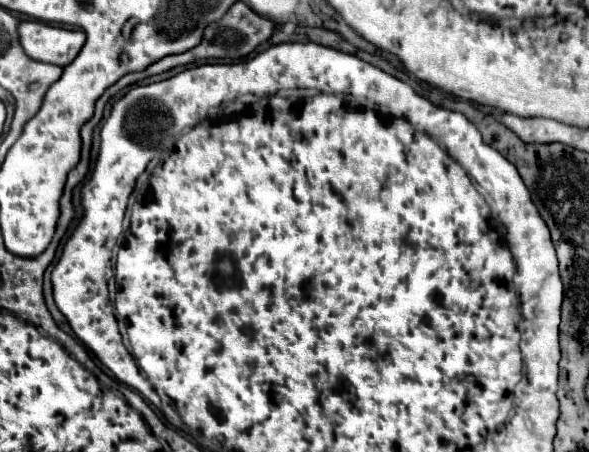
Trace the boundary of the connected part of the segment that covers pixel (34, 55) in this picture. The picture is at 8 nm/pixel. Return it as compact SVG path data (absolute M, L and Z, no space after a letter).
M23 21L19 25L19 39L31 59L65 67L81 51L85 33L53 27L41 21Z

